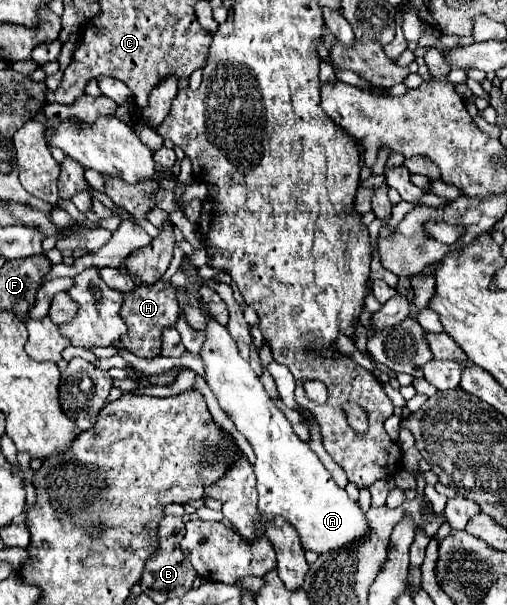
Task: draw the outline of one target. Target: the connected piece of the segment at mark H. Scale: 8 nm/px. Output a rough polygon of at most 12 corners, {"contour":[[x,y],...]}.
{"contour":[[158,280],[122,294],[122,344],[140,358],[162,352],[178,320],[176,288]]}

